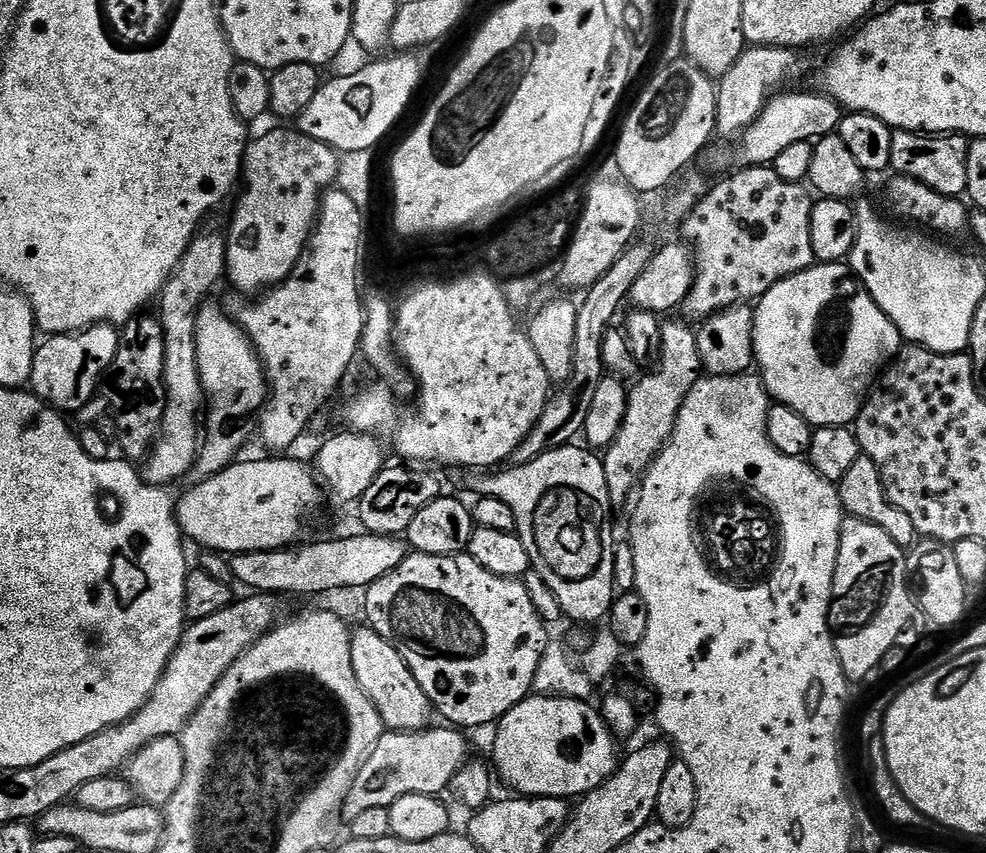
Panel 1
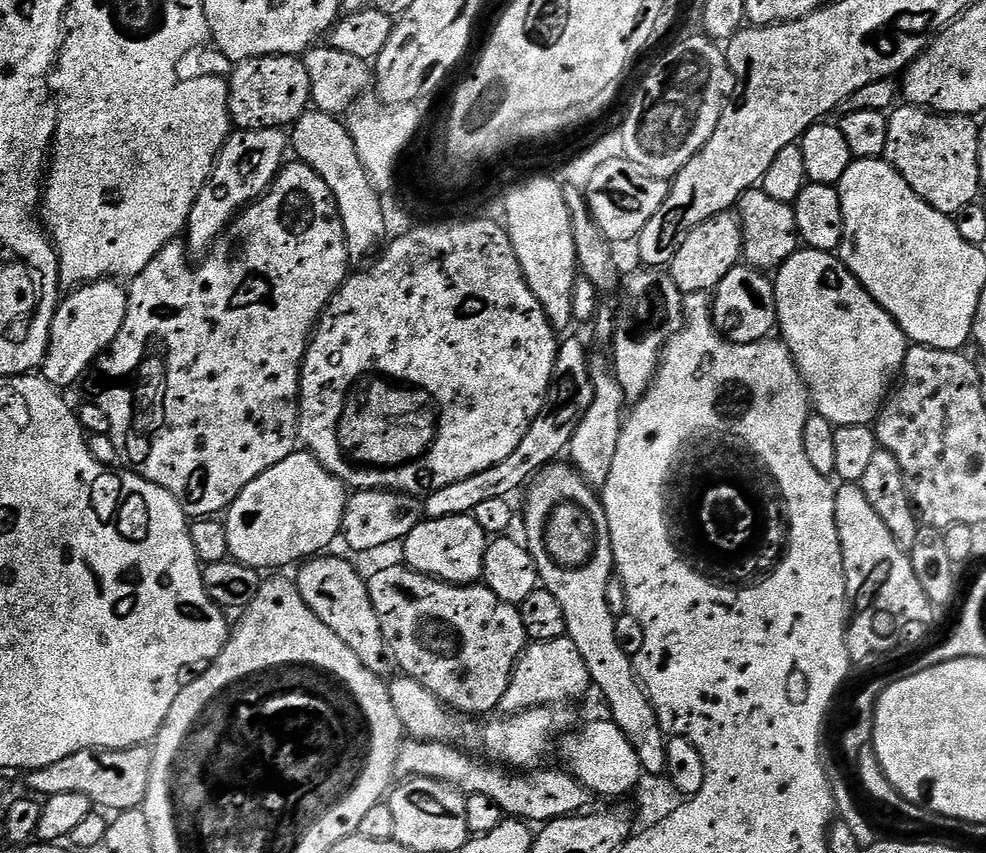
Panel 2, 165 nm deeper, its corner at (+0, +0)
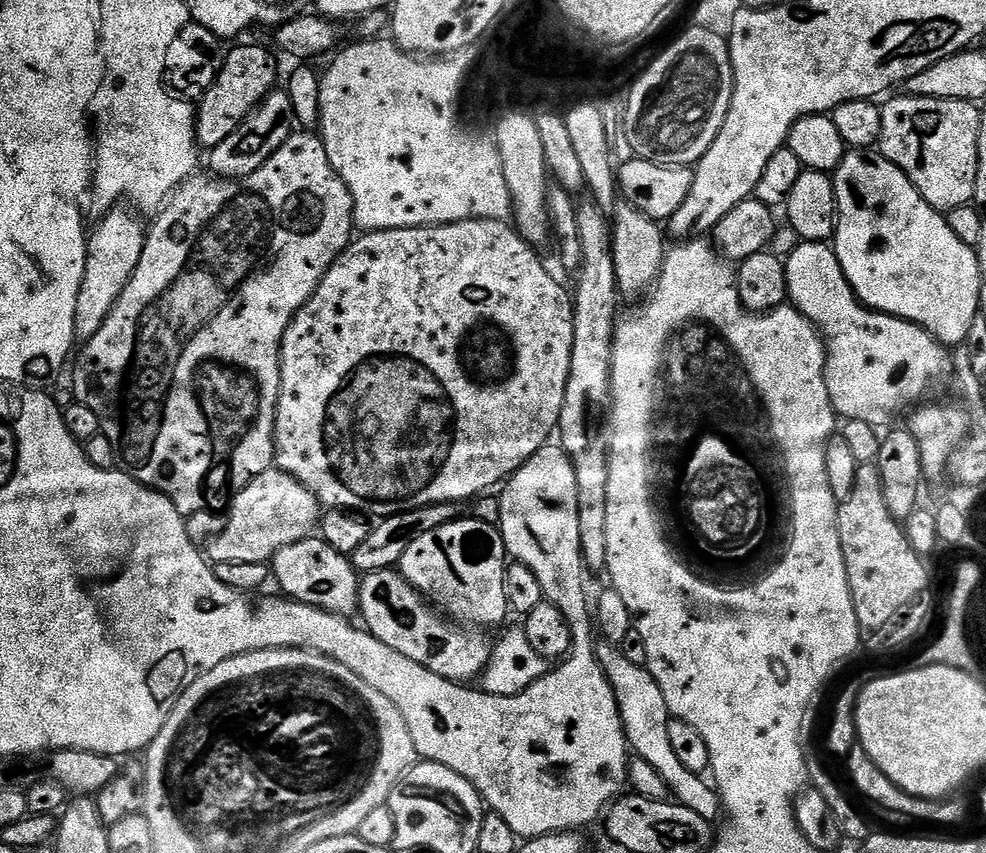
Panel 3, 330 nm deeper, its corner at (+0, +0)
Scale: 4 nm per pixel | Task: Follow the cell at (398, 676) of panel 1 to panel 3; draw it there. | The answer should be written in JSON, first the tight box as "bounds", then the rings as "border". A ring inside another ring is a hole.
{"bounds":[270,538,361,618],"border":[[[309,538],[294,542],[290,546],[282,546],[282,550],[278,550],[278,554],[274,554],[271,558],[270,572],[274,580],[280,583],[279,591],[285,597],[321,608],[335,616],[352,618],[357,615],[360,607],[361,577],[356,567],[352,565],[351,559],[345,553],[334,550],[334,546],[327,544],[322,538]]]}

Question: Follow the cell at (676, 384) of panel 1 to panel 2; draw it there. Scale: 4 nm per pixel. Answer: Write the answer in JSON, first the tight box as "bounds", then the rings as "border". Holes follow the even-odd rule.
{"bounds":[610,268,684,401],"border":[[[649,268],[639,269],[623,277],[622,293],[628,299],[628,316],[620,316],[610,347],[610,363],[622,386],[625,401],[641,400],[660,370],[664,347],[684,327],[684,297],[680,287],[672,281],[667,271]]]}

